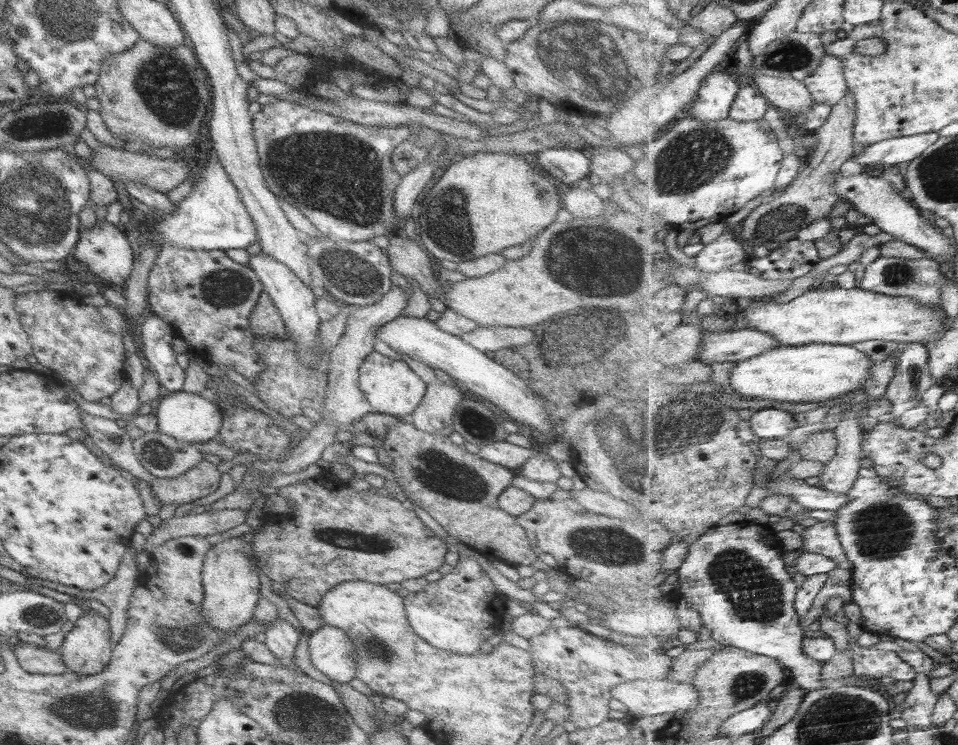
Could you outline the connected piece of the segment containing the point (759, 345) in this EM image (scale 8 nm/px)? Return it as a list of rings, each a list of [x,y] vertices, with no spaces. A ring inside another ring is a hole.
[[[737,326],[731,331],[705,332],[701,338],[697,360],[707,365],[714,362],[737,364],[777,348],[782,346],[775,336]]]

